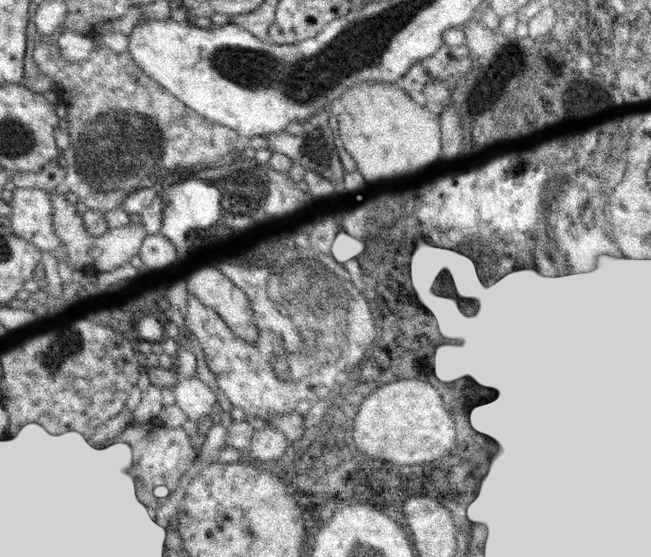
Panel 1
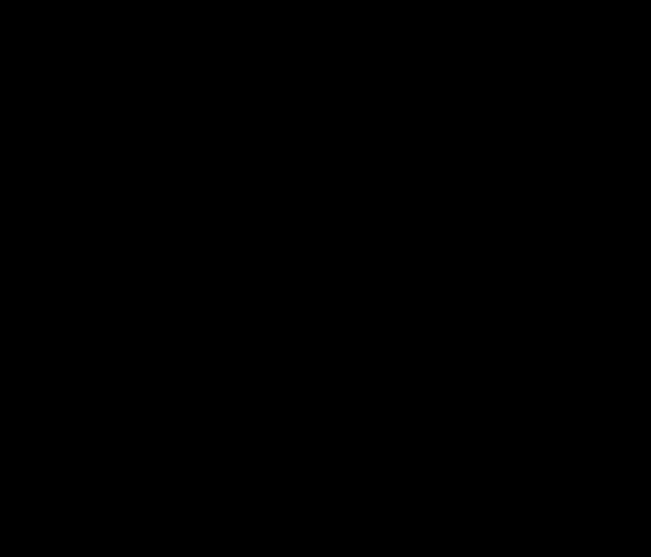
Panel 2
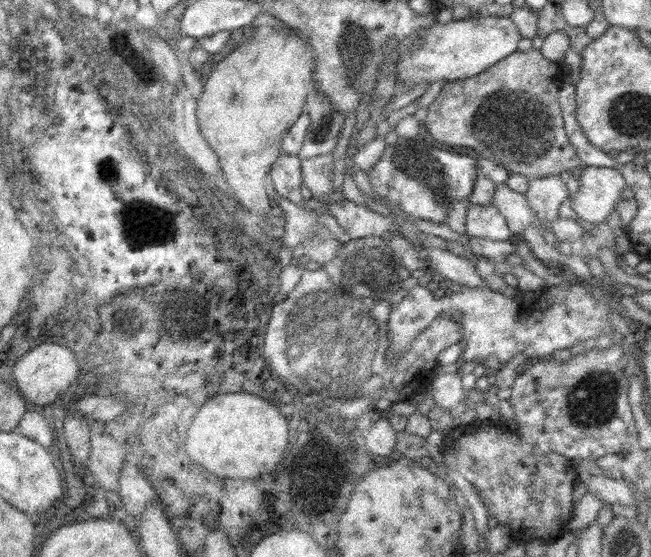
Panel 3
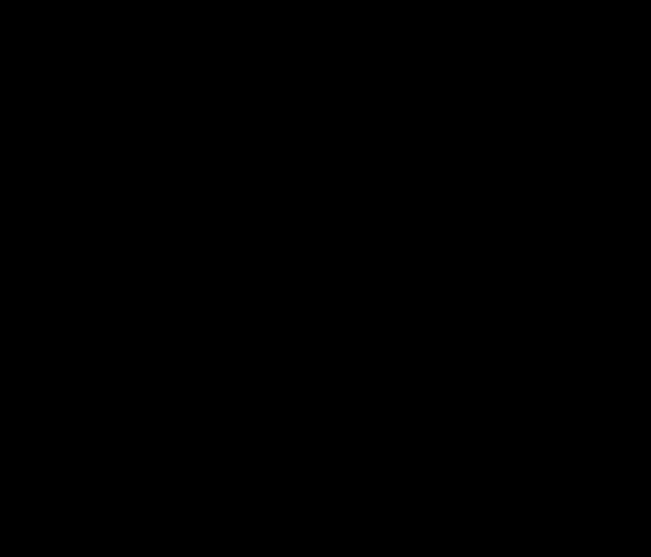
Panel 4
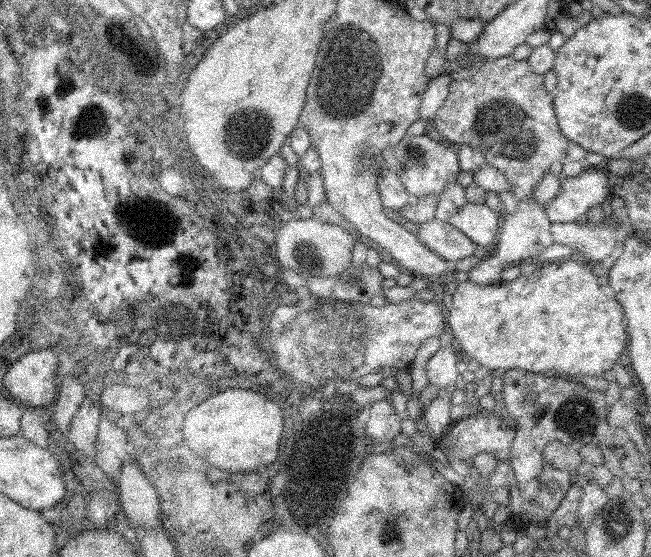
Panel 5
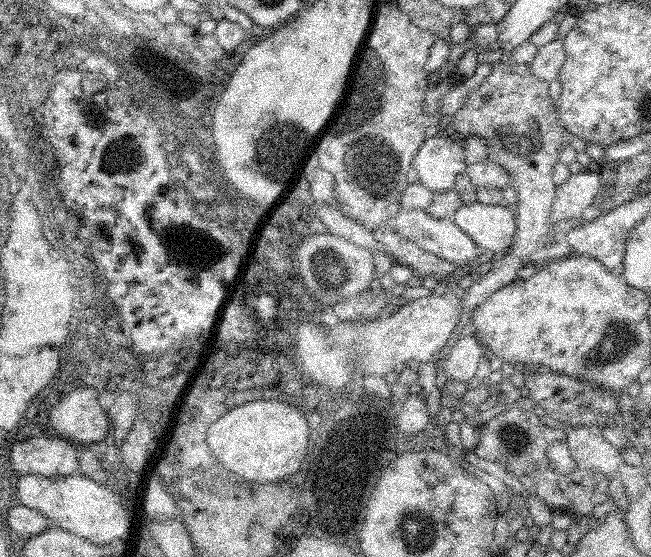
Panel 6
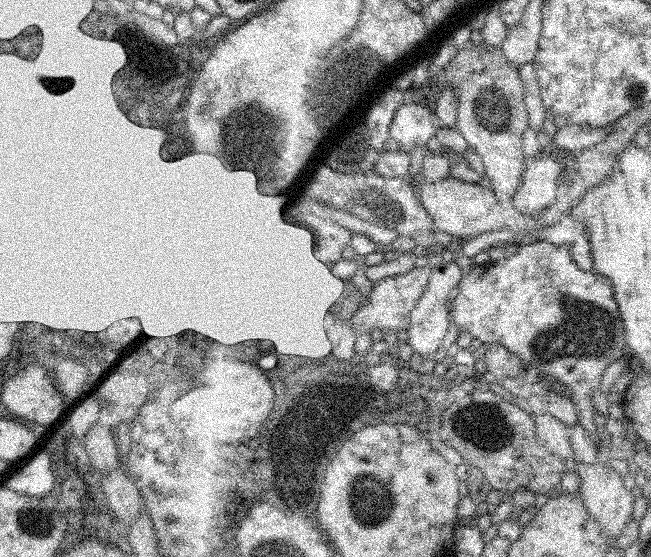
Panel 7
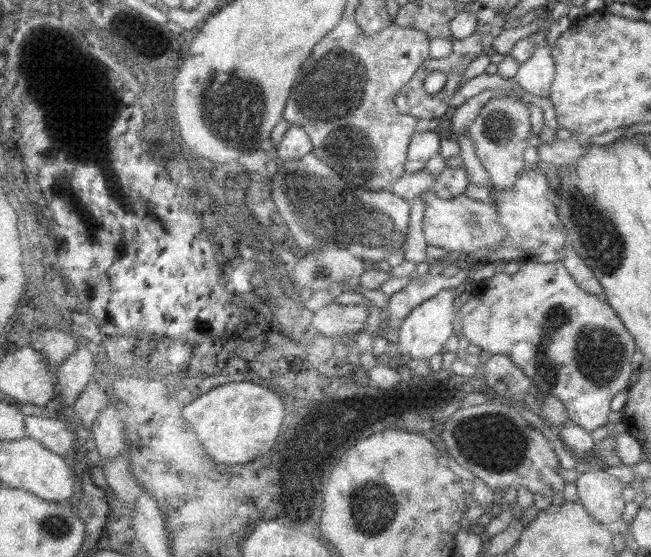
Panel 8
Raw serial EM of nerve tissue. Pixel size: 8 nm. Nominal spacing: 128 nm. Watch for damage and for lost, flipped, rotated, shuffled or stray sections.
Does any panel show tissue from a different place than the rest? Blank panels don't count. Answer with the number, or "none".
none

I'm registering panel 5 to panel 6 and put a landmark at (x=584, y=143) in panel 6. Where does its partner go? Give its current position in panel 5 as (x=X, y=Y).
(x=571, y=147)

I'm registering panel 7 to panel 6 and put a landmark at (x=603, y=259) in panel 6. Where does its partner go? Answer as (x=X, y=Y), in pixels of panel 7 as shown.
(x=577, y=247)

